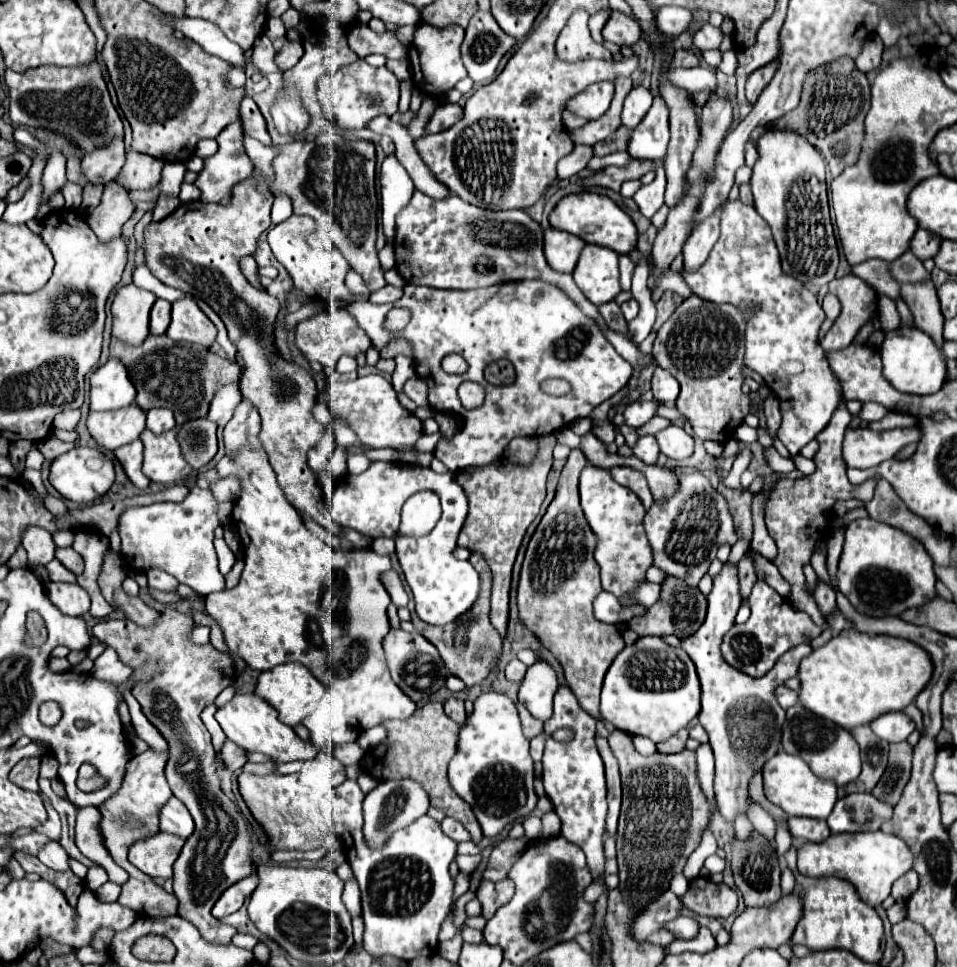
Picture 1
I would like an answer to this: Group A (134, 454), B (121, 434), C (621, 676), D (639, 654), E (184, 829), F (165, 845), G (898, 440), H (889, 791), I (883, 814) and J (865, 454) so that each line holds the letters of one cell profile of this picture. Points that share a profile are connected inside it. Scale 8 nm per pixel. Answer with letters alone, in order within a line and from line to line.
A
B
C D
E
F
G J
H
I

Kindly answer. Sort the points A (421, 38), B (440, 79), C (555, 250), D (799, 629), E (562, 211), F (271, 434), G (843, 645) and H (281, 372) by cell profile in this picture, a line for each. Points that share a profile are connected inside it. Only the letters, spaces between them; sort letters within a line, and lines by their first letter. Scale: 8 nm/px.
A B
C
D
E
F H
G

